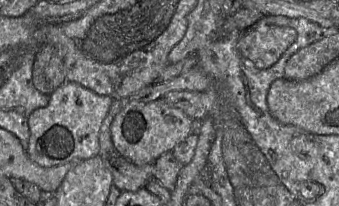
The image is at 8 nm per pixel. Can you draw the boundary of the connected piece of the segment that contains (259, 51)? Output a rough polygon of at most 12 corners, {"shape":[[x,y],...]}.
{"shape":[[255,23],[237,47],[255,67],[278,61],[296,37],[292,27]]}

